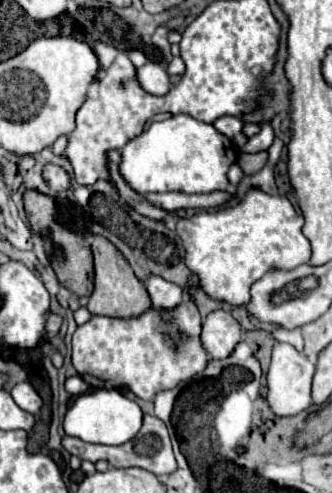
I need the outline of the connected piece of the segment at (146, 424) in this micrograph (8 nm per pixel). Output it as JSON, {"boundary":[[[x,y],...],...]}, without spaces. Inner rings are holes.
{"boundary":[[[145,415],[143,417],[143,427],[139,429],[139,433],[123,445],[95,445],[95,443],[85,443],[85,441],[81,441],[77,437],[69,437],[69,435],[65,435],[61,443],[71,455],[77,455],[79,459],[83,459],[83,461],[87,459],[91,463],[95,463],[99,459],[107,459],[113,467],[141,467],[141,469],[147,469],[155,475],[173,473],[177,469],[177,461],[175,461],[175,455],[173,455],[173,447],[171,447],[167,427],[155,415]]]}

